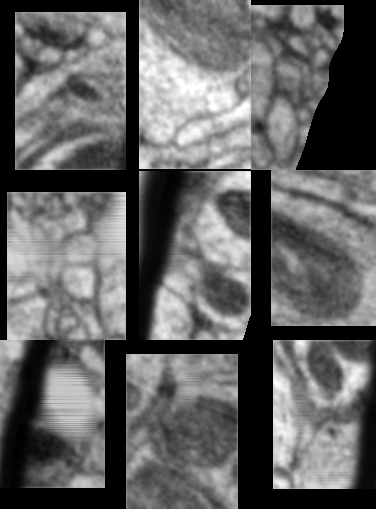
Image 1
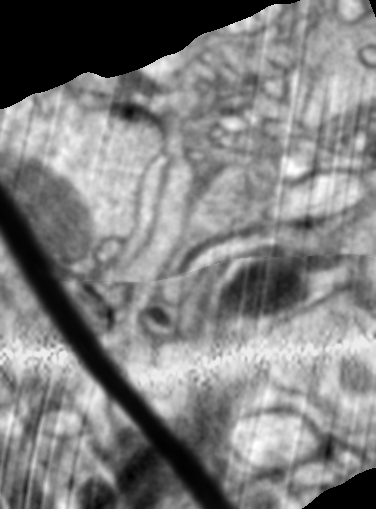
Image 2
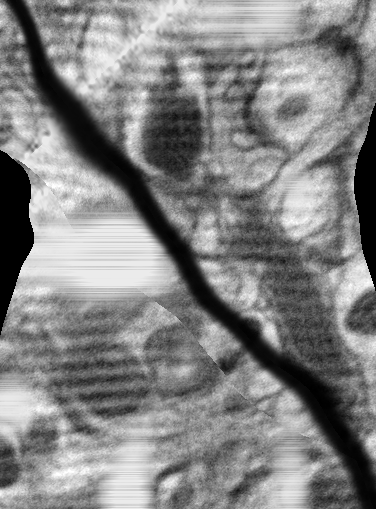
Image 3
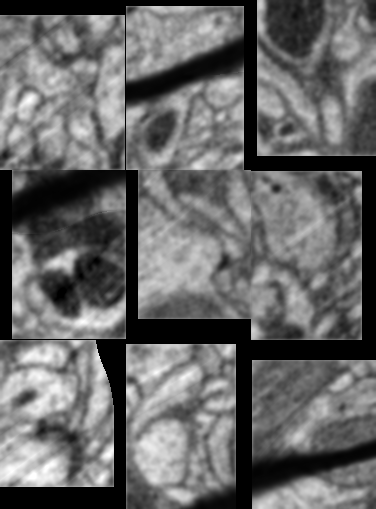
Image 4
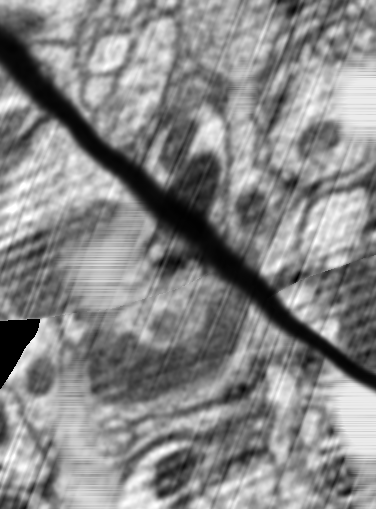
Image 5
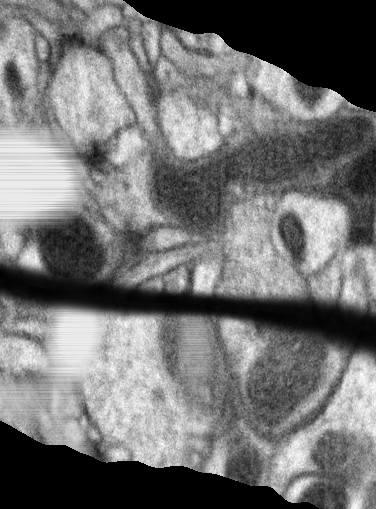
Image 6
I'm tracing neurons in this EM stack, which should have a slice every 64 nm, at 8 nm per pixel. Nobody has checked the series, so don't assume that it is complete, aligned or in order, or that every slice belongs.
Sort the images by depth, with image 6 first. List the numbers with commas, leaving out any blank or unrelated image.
6, 4, 3, 2, 1, 5

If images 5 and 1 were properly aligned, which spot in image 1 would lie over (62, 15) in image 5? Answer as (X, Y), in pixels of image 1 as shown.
(24, 322)

